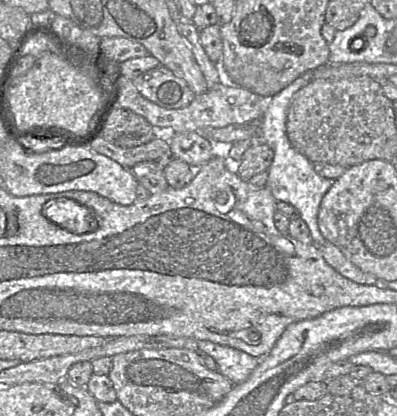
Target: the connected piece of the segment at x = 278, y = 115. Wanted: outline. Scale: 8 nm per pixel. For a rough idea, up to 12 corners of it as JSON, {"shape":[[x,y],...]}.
{"shape":[[312,72],[266,99],[260,140],[274,152],[265,188],[294,206],[312,242],[322,198],[334,180],[290,143],[286,119]]}

